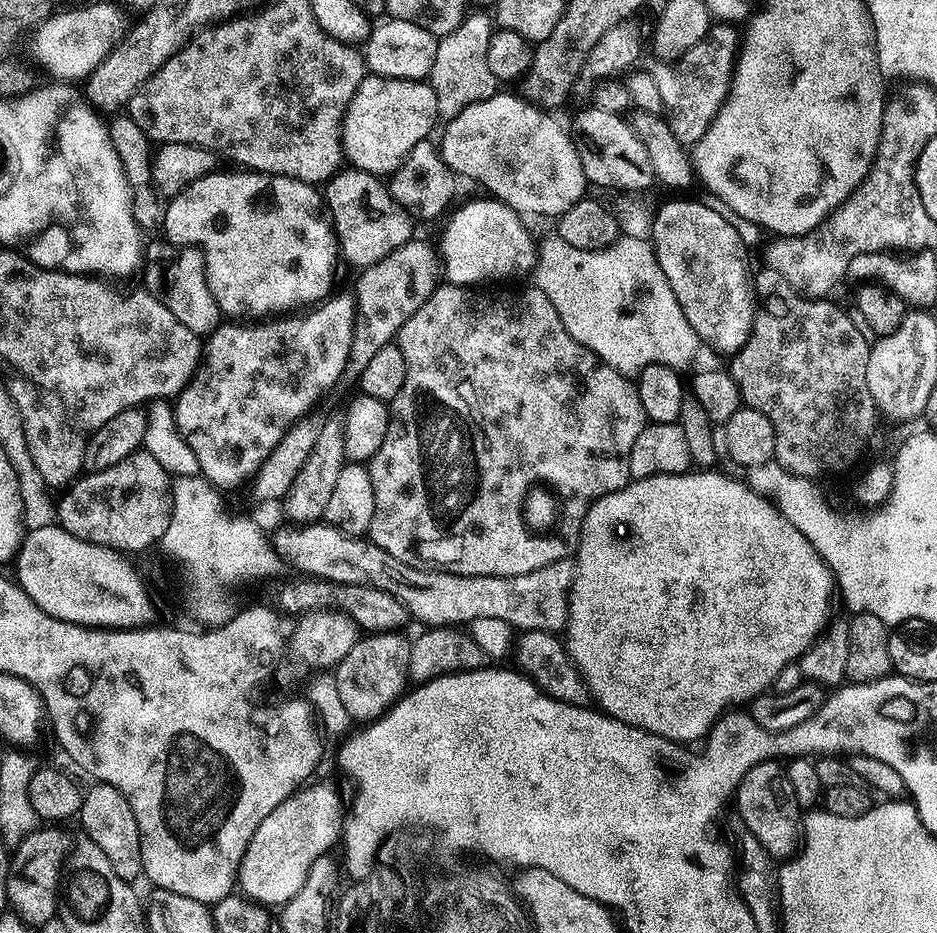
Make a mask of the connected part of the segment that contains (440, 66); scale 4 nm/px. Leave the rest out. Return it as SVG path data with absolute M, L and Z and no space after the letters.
M469 11L464 17L463 23L459 25L449 36L439 37L434 54L434 66L430 70L428 80L434 90L434 98L438 98L438 110L440 116L451 118L462 114L466 106L474 106L474 102L482 102L486 98L496 95L498 82L494 74L490 74L490 62L488 51L490 50L490 38L494 31L494 20L491 15L484 12Z

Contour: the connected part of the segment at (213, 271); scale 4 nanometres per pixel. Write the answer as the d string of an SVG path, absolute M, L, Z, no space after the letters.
M213 170L207 176L198 178L198 182L188 184L180 193L167 201L163 209L162 232L165 232L167 243L177 246L191 246L204 253L204 269L206 282L210 286L210 294L214 294L214 302L220 307L221 313L228 318L268 318L273 314L288 314L293 310L303 309L305 306L315 305L325 299L333 291L332 271L338 261L338 246L335 233L322 211L322 196L313 185L301 180L286 178L285 176L268 176L265 172L251 170L235 170L236 172L219 172Z

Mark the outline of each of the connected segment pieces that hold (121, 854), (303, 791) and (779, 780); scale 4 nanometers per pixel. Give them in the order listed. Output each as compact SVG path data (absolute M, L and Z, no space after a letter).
M99 782L91 785L93 788L83 793L80 802L78 821L84 827L84 832L89 836L91 847L102 850L114 866L114 874L118 878L129 882L141 879L144 867L142 866L142 846L140 845L140 831L134 810L130 802L114 786Z
M316 784L313 788L308 787L304 786L293 792L273 812L266 814L266 818L262 818L262 826L254 830L254 838L250 838L246 846L246 854L242 858L238 873L238 888L249 901L257 905L287 904L294 898L294 894L298 894L298 890L302 890L302 882L306 882L306 874L312 863L320 856L329 855L333 851L332 847L335 844L337 847L341 839L346 812L342 804L340 808L339 794L324 784Z
M775 759L754 764L745 772L742 782L734 793L735 811L750 826L750 834L766 846L774 858L791 858L796 855L802 844L802 810L798 798L794 798L794 789L790 786L788 769Z

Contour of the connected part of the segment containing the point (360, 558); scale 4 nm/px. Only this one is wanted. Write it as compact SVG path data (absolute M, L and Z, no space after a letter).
M327 522L280 528L270 544L285 565L318 580L343 584L369 584L392 594L408 607L424 626L468 626L474 618L502 618L511 628L524 632L560 634L568 626L568 597L576 580L571 559L518 576L455 576L424 566L403 564L386 554L371 539L348 536Z

